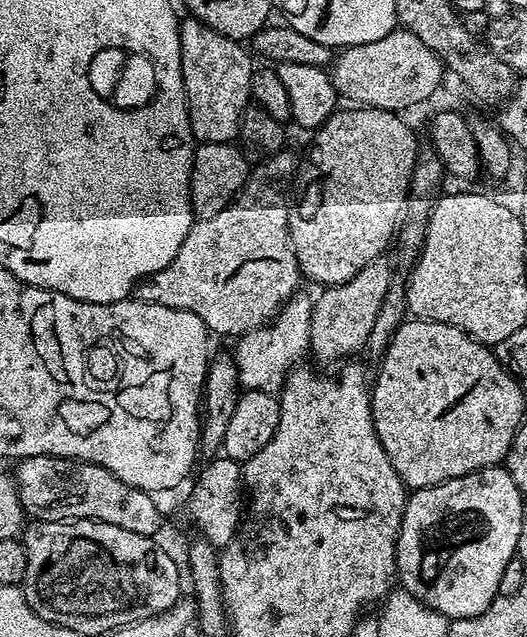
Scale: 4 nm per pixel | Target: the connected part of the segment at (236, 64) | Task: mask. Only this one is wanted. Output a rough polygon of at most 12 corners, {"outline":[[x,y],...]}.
{"outline":[[180,20],[197,143],[233,143],[255,64],[242,44]]}

